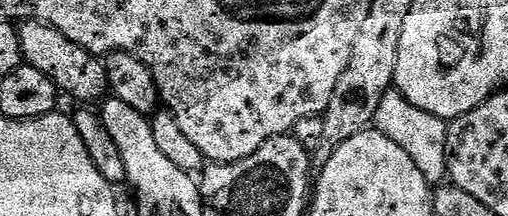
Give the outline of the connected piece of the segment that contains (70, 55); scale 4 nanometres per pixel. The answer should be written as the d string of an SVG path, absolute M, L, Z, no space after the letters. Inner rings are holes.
M26 21L21 24L20 51L26 54L25 62L42 70L58 87L59 92L75 95L78 99L101 100L107 94L106 69L99 56L90 54L76 45L64 33L49 23ZM102 95L102 96L101 96Z

